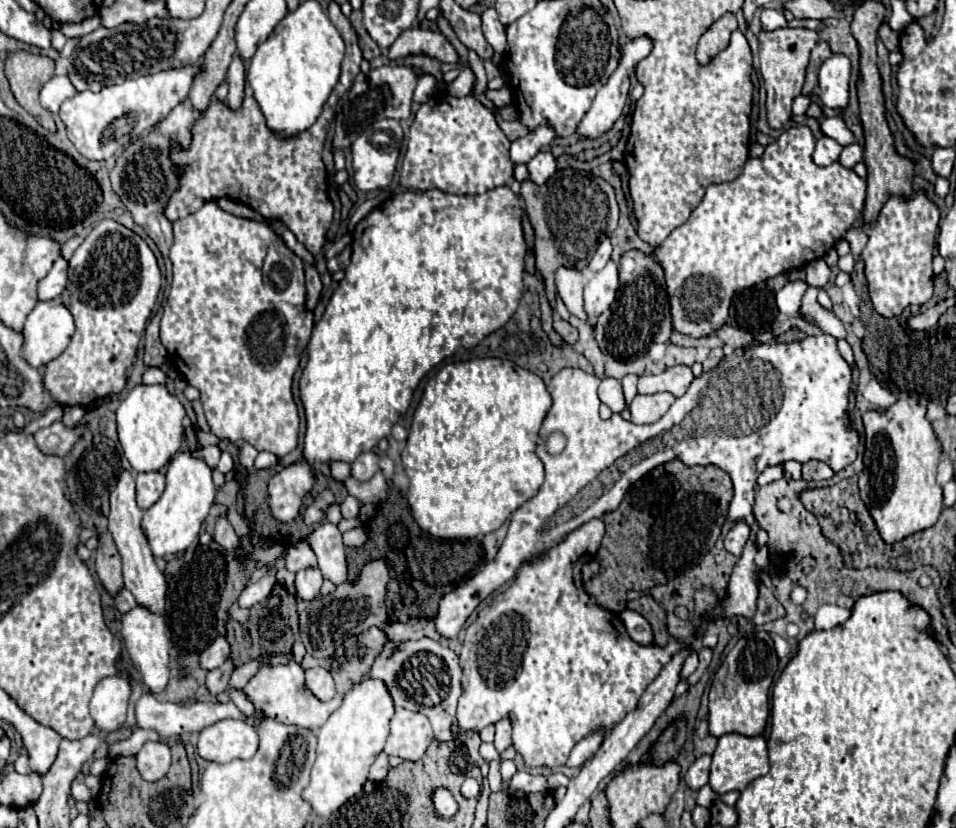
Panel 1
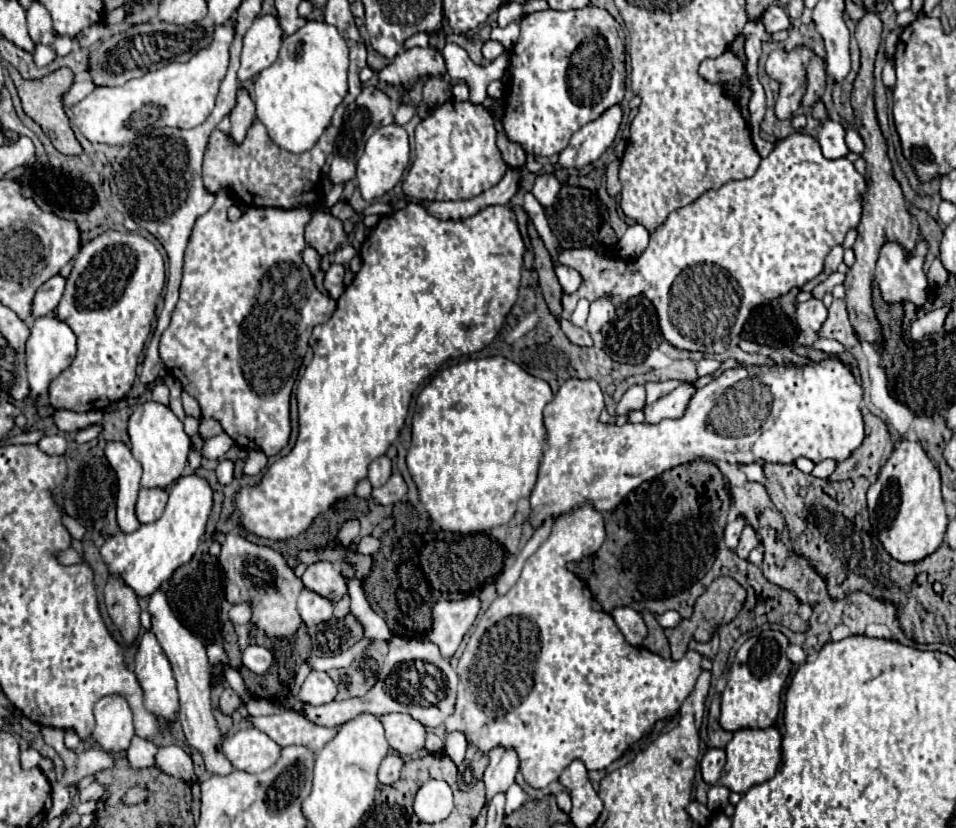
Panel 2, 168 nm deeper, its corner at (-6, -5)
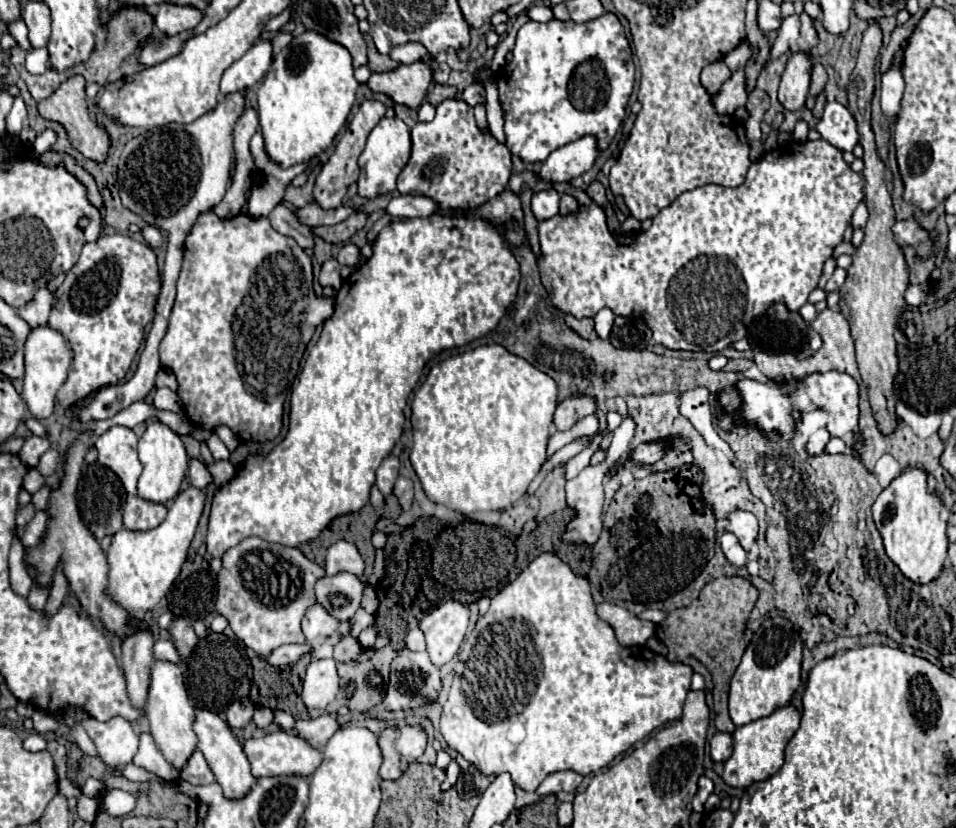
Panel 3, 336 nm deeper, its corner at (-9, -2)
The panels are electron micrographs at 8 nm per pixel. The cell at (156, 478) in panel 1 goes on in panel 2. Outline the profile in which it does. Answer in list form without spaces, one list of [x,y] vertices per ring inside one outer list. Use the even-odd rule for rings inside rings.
[[[141,489],[135,505],[135,515],[139,523],[153,523],[163,515],[167,505],[167,493],[163,489]]]

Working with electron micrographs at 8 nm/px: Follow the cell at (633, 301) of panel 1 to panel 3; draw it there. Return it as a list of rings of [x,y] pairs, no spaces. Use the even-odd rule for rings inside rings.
[[[616,316],[608,340],[612,346],[626,350],[646,350],[654,344],[652,330],[640,316]]]

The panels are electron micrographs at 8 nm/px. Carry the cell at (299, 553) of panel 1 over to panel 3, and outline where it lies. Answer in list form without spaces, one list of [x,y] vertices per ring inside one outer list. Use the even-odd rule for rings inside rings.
[[[350,572],[324,576],[316,582],[316,600],[338,620],[348,620],[358,608],[368,582]]]

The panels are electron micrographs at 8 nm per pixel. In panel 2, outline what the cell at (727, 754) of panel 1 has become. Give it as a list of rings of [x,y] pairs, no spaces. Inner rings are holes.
[[[777,727],[767,729],[739,729],[733,733],[733,739],[727,743],[727,763],[723,767],[719,783],[725,785],[729,791],[735,793],[747,793],[753,785],[769,781],[781,761],[781,731]]]

